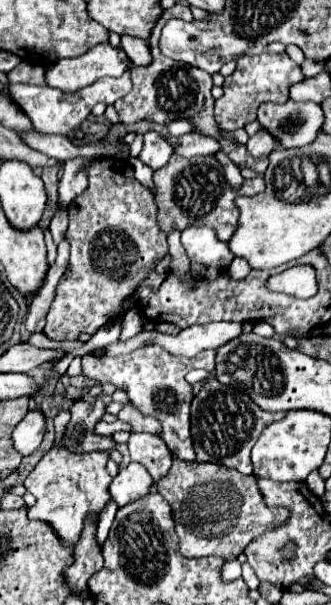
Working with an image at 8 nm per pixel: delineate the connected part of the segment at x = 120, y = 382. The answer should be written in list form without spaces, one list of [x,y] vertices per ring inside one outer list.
[[[143,346],[127,356],[119,358],[99,358],[95,354],[81,356],[83,374],[99,384],[113,384],[117,390],[125,390],[131,404],[141,410],[141,414],[151,414],[163,424],[161,438],[165,440],[169,452],[181,460],[195,460],[193,442],[189,434],[189,406],[193,400],[193,388],[185,380],[185,374],[193,368],[215,370],[215,350],[203,350],[193,358],[175,358],[159,346]]]

